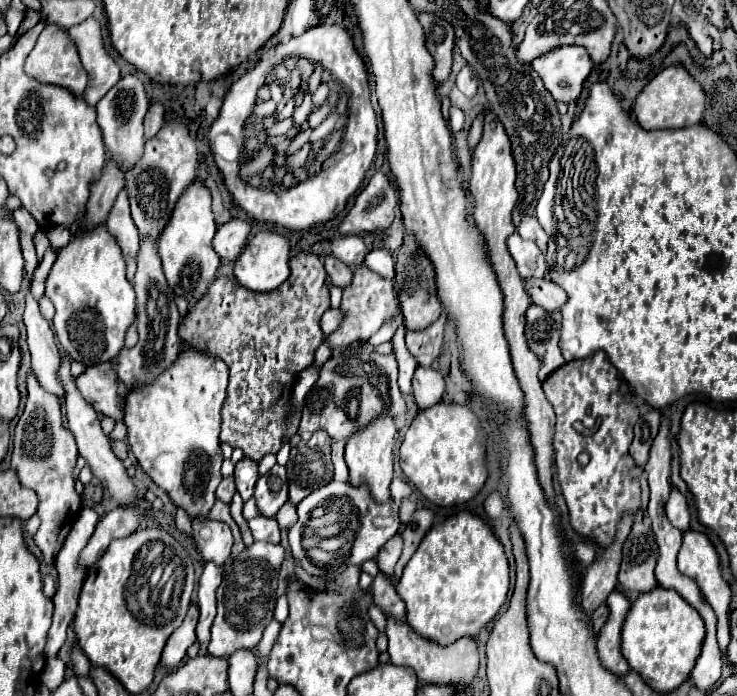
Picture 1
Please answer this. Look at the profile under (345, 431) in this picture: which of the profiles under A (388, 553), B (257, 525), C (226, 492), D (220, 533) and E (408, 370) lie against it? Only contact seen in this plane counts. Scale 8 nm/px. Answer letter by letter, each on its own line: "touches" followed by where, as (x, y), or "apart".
A: apart
B: apart
C: apart
D: apart
E: touches (397, 374)

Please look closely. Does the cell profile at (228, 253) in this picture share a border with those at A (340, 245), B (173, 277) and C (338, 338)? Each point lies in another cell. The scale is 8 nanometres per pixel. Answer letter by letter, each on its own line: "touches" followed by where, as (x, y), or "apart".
A: apart
B: touches (213, 245)
C: apart

